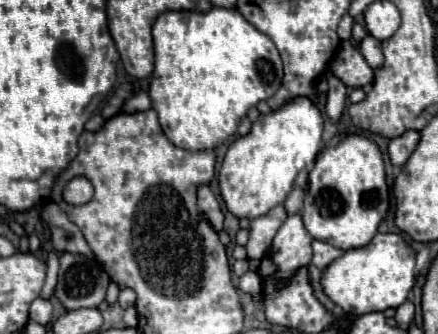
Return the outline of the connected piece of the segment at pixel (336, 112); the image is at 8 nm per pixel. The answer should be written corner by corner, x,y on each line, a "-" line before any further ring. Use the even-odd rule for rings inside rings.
327,74
327,80
329,80
329,90
327,90
325,114
333,124
337,124
341,120
345,104
347,104
347,88
339,78
335,78
331,74

